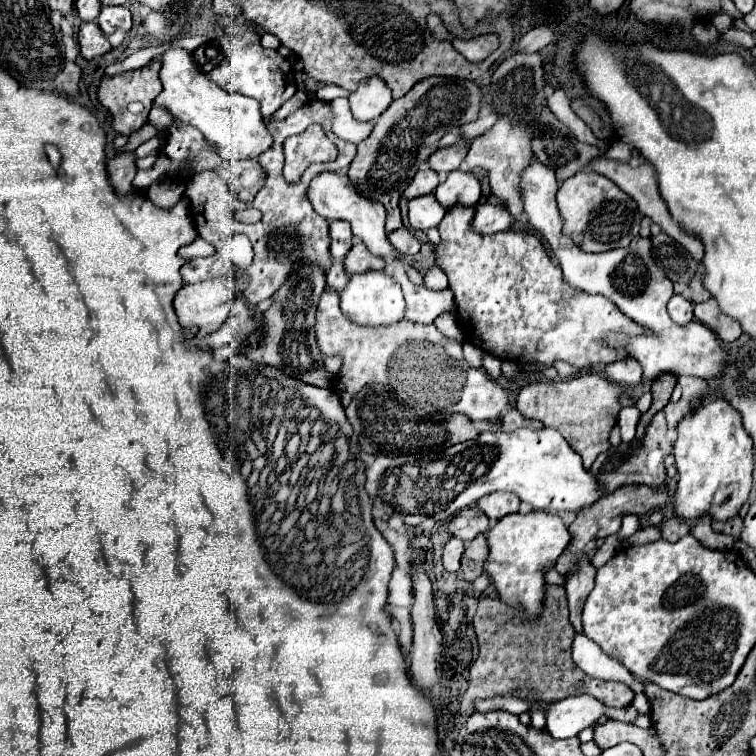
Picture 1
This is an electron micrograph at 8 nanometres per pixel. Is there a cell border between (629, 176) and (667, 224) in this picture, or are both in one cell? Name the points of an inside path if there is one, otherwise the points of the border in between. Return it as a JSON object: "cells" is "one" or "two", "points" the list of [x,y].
{"cells":"one","points":[[643,202]]}

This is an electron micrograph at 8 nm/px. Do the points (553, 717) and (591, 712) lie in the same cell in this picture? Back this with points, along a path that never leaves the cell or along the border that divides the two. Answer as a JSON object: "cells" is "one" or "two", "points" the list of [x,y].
{"cells":"one","points":[[557,723]]}

